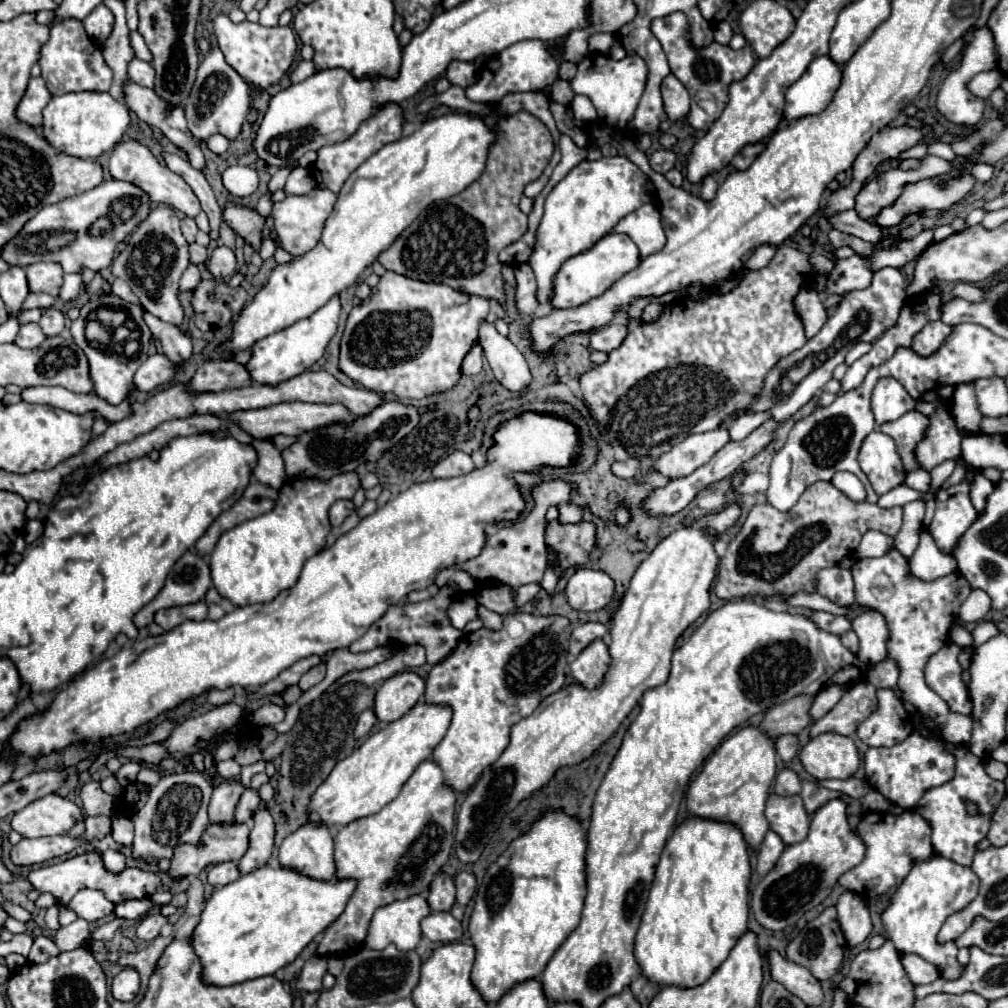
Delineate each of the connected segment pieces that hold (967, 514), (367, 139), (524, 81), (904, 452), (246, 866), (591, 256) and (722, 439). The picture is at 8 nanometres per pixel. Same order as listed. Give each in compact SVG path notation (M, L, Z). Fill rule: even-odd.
M966 466L966 474L960 484L940 488L936 494L936 514L942 514L942 522L932 522L932 536L938 548L946 554L952 552L956 540L978 518L978 512L970 502L970 484L974 476L976 470Z
M388 104L384 108L380 108L372 118L368 118L354 136L350 136L344 142L326 146L318 150L318 166L314 162L314 170L312 176L318 182L320 188L328 188L332 192L340 192L342 184L348 180L348 176L364 162L368 160L374 152L378 152L384 144L390 144L394 140L398 140L402 136L402 108L398 104Z
M522 40L522 42L512 44L510 48L502 50L498 54L498 58L490 58L488 68L482 70L482 74L470 88L466 88L466 96L472 102L494 104L494 102L500 102L510 92L548 90L558 80L558 66L560 66L560 62L556 58L552 58L546 42Z
M910 410L904 416L900 416L898 420L886 422L886 424L880 426L880 430L884 434L894 438L906 472L920 468L914 452L916 452L916 446L922 442L924 434L928 432L928 426L930 426L930 420L916 410Z
M266 808L254 814L254 828L250 832L250 848L244 858L238 862L238 870L248 874L264 866L274 848L274 820Z
M606 234L592 248L568 258L560 266L552 282L550 304L552 308L578 308L590 302L592 298L602 296L602 292L606 292L624 274L632 272L638 264L640 264L638 246L626 234Z
M718 428L704 434L692 434L684 442L676 444L670 452L662 454L654 470L658 470L664 478L680 478L692 474L696 468L706 464L720 448L724 448L730 440L726 428Z

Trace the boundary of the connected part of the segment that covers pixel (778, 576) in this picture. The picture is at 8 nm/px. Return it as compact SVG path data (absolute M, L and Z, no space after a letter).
M830 482L812 484L800 500L788 510L778 512L770 504L754 506L742 524L740 532L728 544L726 554L720 560L720 574L716 578L714 592L722 600L746 598L746 596L774 596L774 592L782 592L782 596L794 596L794 592L816 592L816 576L822 568L836 566L844 556L852 556L862 536L868 530L880 530L888 536L896 536L902 526L902 508L880 508L870 502L852 502Z

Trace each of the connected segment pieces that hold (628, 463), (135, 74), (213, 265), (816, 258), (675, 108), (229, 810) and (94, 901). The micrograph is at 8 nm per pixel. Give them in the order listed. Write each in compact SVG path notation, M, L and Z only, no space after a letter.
M628 458L624 462L614 462L612 472L620 478L636 478L640 474L640 462L638 462L638 458Z
M134 58L134 60L130 62L130 66L128 66L128 78L130 78L132 82L140 84L140 86L152 88L152 84L154 84L154 68L152 68L152 64Z
M216 246L210 260L208 260L208 270L212 272L214 278L226 278L232 276L236 270L236 254L228 246Z
M812 254L810 262L814 264L814 270L820 272L820 274L828 274L834 268L834 262L830 258L826 258L826 256L820 256L820 254Z
M674 74L666 76L666 80L662 82L662 100L664 100L666 114L672 122L684 120L684 116L690 110L690 96L684 84Z
M224 780L214 788L210 806L208 806L208 818L210 824L230 824L234 818L234 808L238 804L240 794L246 788L240 782Z
M80 890L68 904L68 910L74 910L80 918L88 920L88 922L96 922L102 920L106 916L110 916L114 912L114 904L110 900L106 900L106 896L102 896L102 892L98 890Z

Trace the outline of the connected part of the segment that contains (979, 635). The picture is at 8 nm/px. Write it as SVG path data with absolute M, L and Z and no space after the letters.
M982 622L978 624L974 630L972 630L972 636L974 636L974 646L980 646L984 644L986 640L990 640L992 636L998 634L998 628L994 622Z

